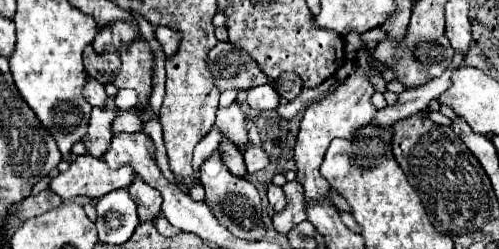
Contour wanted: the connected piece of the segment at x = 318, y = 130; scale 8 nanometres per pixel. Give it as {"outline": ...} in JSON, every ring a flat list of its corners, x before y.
{"outline":[[361,55,359,61,357,61,357,71,351,73,341,87,337,87,329,97,321,99,321,101,315,101,303,115,303,121,301,121,301,129,299,129,299,135,297,135,297,143,295,143,295,163,297,163,297,181,305,187,305,199,307,201,321,201,323,197,327,201,331,201,327,197,327,191,331,189,329,183,321,177,319,173,319,165,325,157,325,151,329,147,329,143,335,139,335,137,345,137,345,139,351,139,361,127,369,125,373,115,375,115,375,107,369,103,369,97,371,93,375,91,373,85,369,83,369,71,373,67,367,65,367,57]]}

